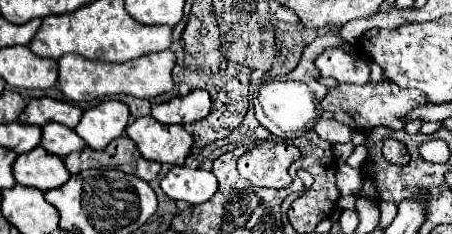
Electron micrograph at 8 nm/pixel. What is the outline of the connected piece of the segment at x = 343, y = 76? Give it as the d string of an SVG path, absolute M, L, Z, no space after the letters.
M330 47L324 49L316 59L314 65L322 73L322 77L334 77L338 83L368 83L370 69L364 57L352 55L344 49Z

